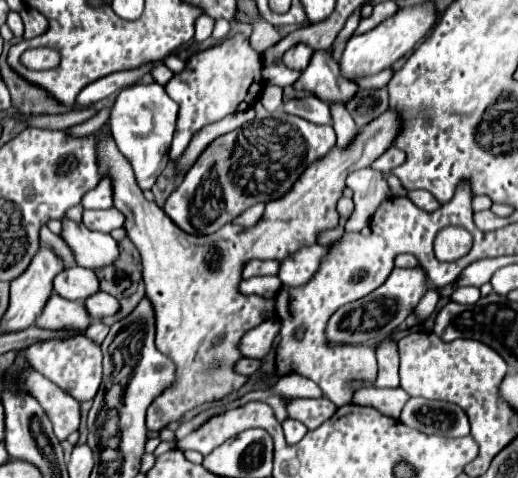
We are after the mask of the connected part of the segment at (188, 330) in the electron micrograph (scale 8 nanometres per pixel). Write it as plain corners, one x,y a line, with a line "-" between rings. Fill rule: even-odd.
390,111
382,113
370,125
360,129
356,141
348,149
334,147
326,157
312,163
300,175
296,185
286,193
286,197
280,197
280,199
270,201
266,205
266,211
264,211
262,219
254,227
242,229
238,225
228,223
212,235
190,235
190,233
182,231
172,219
168,219
168,215
162,211
162,207
148,201
144,197
142,189
136,185
132,165
118,151
114,139
110,137
110,129
104,125
102,129
96,131
96,139
98,139
96,153
98,153
100,173
102,173
102,177
112,177
114,207
120,209
126,215
124,229
128,231
130,241
138,247
138,251
142,255
146,299
152,303
154,317
156,317
156,347
166,357
174,359
174,365
176,365
176,385
172,385
170,389
164,389
164,393
160,393
160,397
156,397
156,401
152,401
152,405
148,407
148,415
146,415
148,431
158,431
158,429
166,427
172,421
180,421
194,407
204,405
208,401
210,403
220,401
220,399
228,397
230,393
238,391
248,381
246,375
240,375
234,369
236,363
244,357
240,353
240,347
238,347
240,339
250,329
258,327
264,321
266,311
276,313
276,299
264,299
264,297
258,297
258,295
248,295
246,297
244,293
240,293
238,287
240,287
240,281
242,281
244,265
252,259
258,259
258,257
288,259
296,251
300,251
302,247
316,245
320,233
324,233
328,229
334,229
338,225
336,201
344,193
344,187
346,187
344,181
346,181
348,173
356,171
356,169
364,169
376,157
380,157
392,145
394,137
396,137
396,131
400,131
398,117

